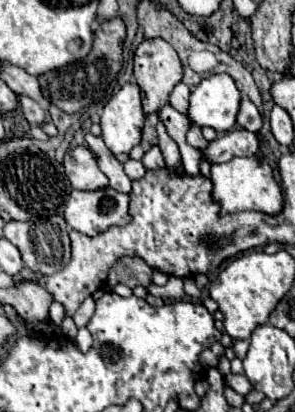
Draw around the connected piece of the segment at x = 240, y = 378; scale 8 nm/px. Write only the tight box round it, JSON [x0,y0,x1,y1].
[225,375,253,395]

